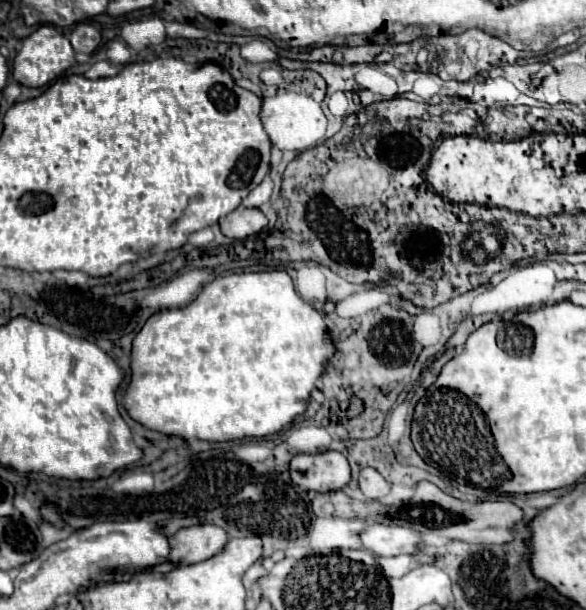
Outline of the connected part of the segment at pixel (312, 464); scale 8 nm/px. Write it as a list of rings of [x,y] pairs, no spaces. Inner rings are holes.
[[[323,451],[323,453],[315,453],[315,455],[299,453],[289,463],[289,475],[291,475],[291,481],[297,487],[301,487],[305,491],[317,491],[317,493],[329,493],[329,491],[343,489],[349,483],[349,479],[351,479],[349,463],[337,451]]]

